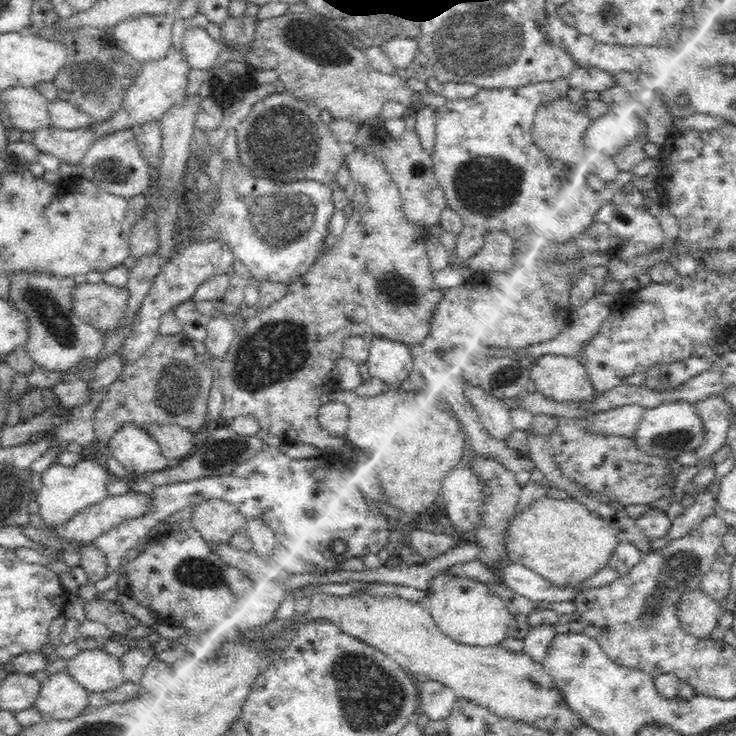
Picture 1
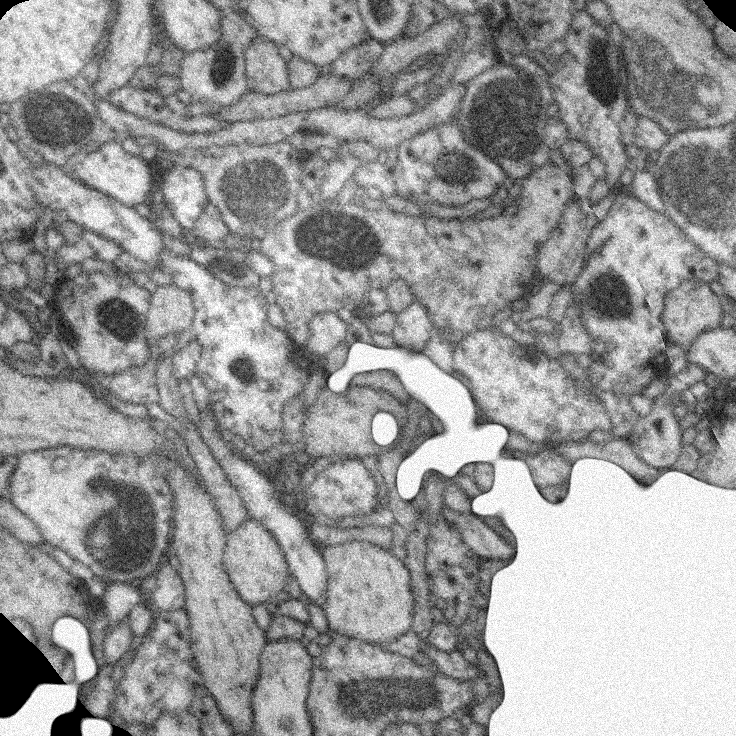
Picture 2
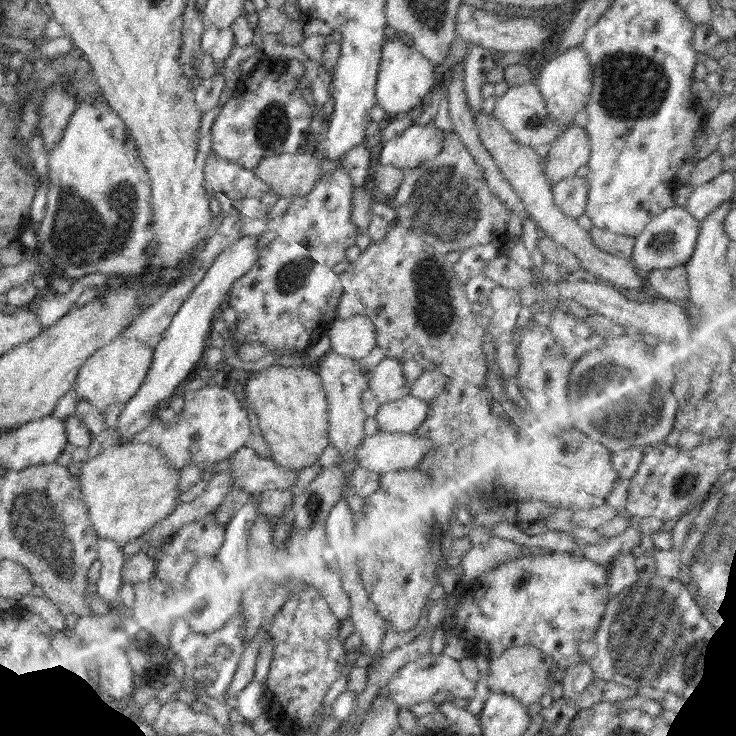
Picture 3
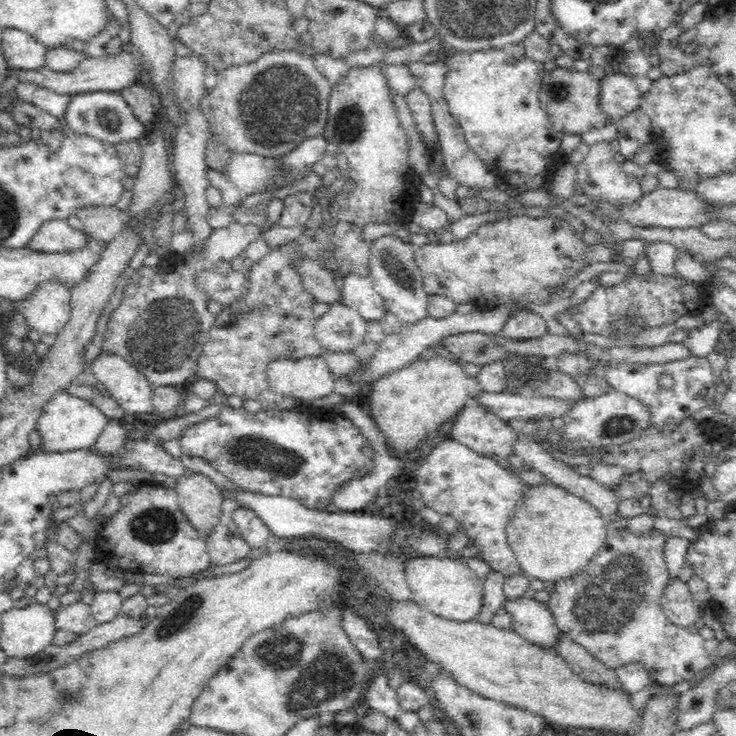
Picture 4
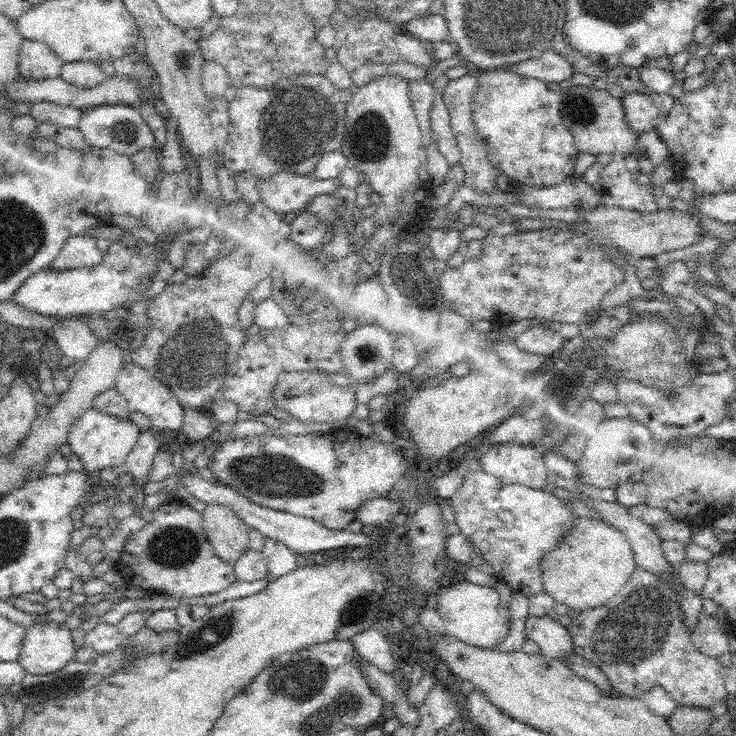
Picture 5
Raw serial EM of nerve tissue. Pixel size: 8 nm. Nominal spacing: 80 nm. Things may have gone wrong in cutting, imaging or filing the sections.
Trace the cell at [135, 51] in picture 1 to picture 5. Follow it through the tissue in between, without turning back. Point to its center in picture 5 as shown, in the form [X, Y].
[184, 1]

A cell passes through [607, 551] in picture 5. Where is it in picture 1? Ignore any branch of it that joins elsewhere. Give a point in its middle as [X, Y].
[563, 541]

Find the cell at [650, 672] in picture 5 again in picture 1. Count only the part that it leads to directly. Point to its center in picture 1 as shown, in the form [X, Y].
[634, 620]

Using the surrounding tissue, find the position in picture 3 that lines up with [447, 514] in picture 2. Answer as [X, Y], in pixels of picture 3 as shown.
[243, 526]

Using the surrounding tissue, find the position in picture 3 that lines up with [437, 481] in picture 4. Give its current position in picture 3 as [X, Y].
[211, 407]

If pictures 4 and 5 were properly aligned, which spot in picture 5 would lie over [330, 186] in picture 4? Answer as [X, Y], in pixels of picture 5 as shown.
[348, 201]

